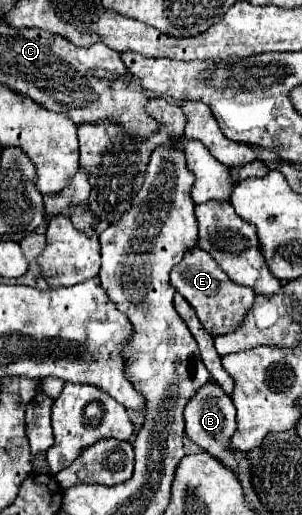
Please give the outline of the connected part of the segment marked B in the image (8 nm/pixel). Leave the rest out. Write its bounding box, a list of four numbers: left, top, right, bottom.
[184,381,238,471]

